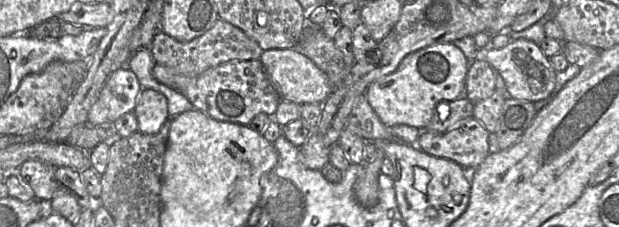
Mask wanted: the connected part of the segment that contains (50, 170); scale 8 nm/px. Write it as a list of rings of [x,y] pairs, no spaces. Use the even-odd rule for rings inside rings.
[[[28,160],[19,166],[18,174],[21,181],[33,190],[36,199],[48,202],[59,187],[55,169],[43,161]]]

